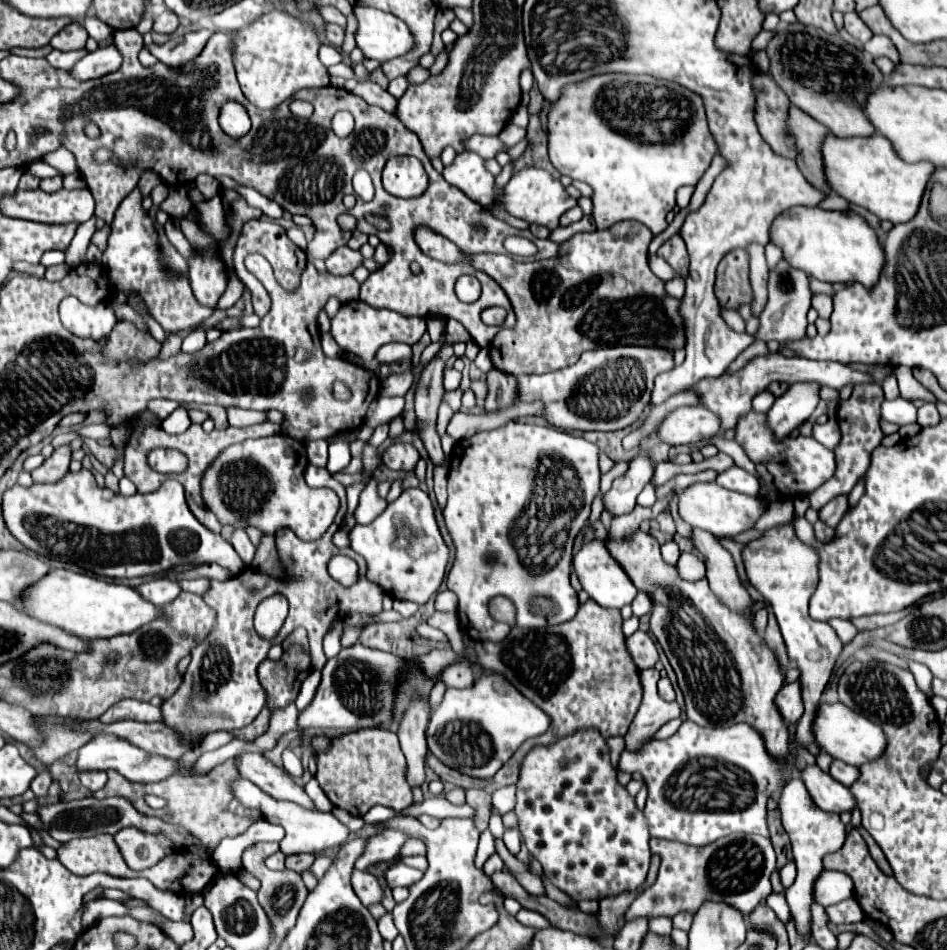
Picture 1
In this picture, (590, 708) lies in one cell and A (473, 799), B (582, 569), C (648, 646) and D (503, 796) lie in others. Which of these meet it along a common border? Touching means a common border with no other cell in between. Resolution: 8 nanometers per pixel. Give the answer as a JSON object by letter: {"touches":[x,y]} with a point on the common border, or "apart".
{"A":{"touches":[480,789]},"B":{"touches":[603,606]},"C":{"touches":[630,655]},"D":{"touches":[503,786]}}

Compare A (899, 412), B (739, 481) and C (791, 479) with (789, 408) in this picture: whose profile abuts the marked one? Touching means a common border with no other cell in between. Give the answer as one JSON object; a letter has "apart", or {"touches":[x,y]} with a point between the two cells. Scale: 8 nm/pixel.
{"A":"apart","B":"apart","C":{"touches":[772,430]}}

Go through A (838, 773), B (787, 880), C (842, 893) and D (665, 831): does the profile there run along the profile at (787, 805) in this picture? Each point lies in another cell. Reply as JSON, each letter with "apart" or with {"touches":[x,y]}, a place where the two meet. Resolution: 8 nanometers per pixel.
{"A":"apart","B":{"touches":[795,874]},"C":{"touches":[812,885]},"D":{"touches":[783,786]}}

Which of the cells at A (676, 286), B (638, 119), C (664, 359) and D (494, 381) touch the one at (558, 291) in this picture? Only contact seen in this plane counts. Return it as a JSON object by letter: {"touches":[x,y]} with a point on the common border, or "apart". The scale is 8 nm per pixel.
{"A":{"touches":[668,293]},"B":{"touches":[623,220]},"C":{"touches":[594,349]},"D":{"touches":[504,372]}}

